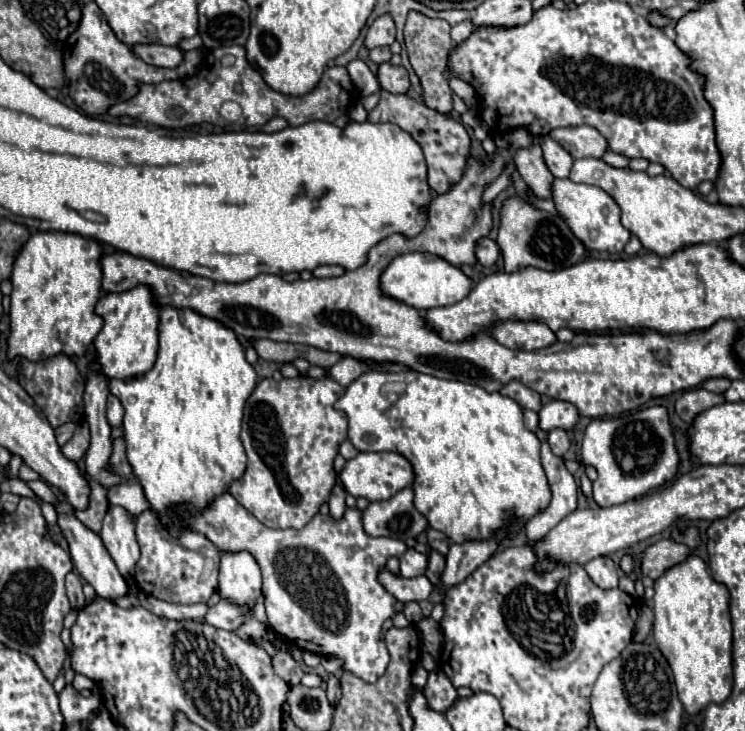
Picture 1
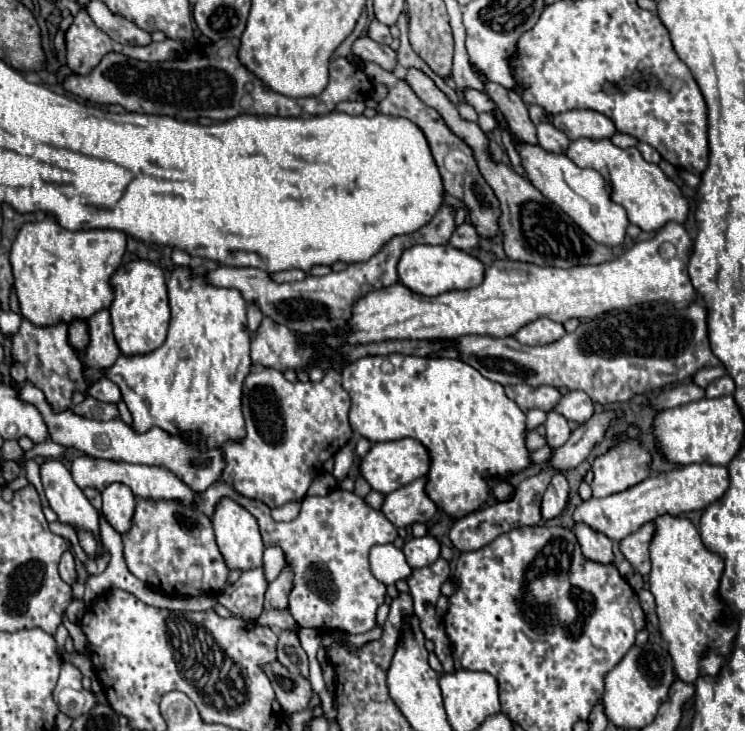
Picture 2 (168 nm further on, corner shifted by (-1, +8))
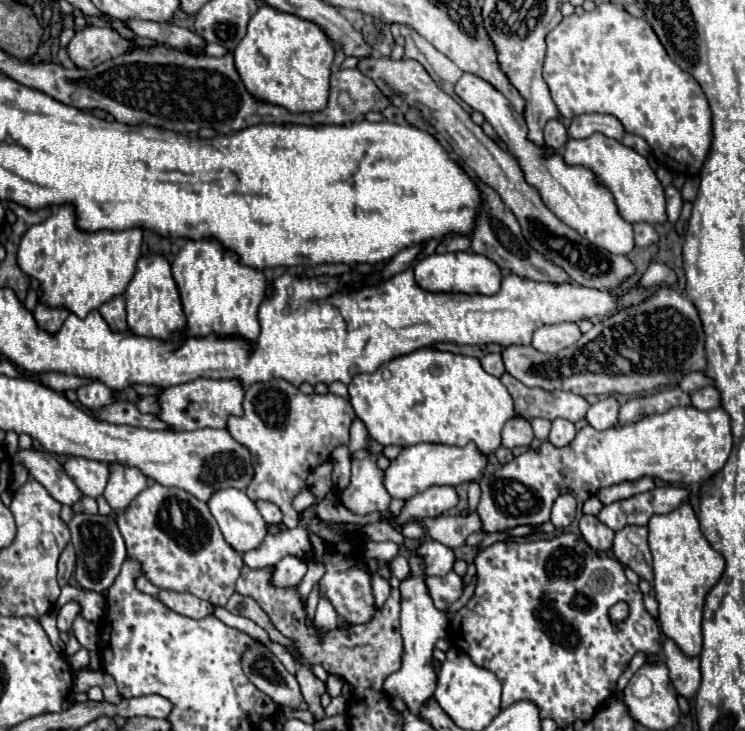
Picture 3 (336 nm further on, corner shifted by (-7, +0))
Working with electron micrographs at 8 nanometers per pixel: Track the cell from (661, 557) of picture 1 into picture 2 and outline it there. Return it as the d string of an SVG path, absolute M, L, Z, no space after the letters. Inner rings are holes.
M646 523L646 525L642 525L642 529L632 533L630 537L622 539L622 543L620 543L624 557L642 575L650 573L650 541L652 541L654 533L656 533L656 527L652 523Z

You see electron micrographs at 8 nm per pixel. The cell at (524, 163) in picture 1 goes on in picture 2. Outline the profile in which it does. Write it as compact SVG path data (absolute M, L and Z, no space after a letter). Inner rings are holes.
M480 75L480 79L486 85L488 97L496 103L498 111L508 119L510 131L514 133L514 141L516 143L538 145L536 127L528 117L528 107L524 105L524 101L512 89L506 89L506 87L494 85L494 83L486 83L486 77L482 77L482 75Z

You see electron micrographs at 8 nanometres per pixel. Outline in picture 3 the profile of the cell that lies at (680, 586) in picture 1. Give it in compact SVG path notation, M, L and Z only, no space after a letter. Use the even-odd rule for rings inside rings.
M682 503L670 513L652 515L648 521L650 531L650 551L654 557L654 591L660 605L660 627L666 637L676 641L676 645L690 657L700 655L702 649L702 605L708 589L716 585L724 573L724 557L714 551L704 535L700 533L698 517L690 503Z

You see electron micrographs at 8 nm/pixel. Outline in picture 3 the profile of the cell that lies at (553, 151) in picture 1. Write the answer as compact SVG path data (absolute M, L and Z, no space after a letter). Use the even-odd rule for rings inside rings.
M550 119L546 123L546 127L544 127L544 139L546 139L546 145L548 147L562 149L564 147L564 141L568 141L566 127L558 119Z

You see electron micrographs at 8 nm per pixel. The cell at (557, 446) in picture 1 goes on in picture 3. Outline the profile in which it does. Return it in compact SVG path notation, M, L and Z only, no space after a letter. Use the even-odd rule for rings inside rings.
M554 419L552 421L552 431L550 431L550 439L552 445L556 447L564 447L568 445L572 439L576 437L576 427L574 423L566 421L566 419Z

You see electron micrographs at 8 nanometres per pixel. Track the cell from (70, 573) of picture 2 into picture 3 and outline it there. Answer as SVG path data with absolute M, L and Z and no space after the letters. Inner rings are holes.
M66 545L66 549L62 551L60 559L58 559L58 583L60 587L64 587L70 579L70 575L74 573L74 563L76 563L76 555L72 545Z

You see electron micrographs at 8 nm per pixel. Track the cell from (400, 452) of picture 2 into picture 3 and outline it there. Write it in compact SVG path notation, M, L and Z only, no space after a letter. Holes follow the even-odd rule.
M418 443L406 447L396 459L392 459L390 467L384 473L384 487L392 497L406 501L432 485L460 485L460 483L476 481L484 473L486 465L488 465L488 457L476 447L476 443L468 443L466 447Z

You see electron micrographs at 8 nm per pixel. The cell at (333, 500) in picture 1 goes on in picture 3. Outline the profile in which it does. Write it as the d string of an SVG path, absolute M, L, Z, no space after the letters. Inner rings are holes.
M354 417L352 425L350 425L350 443L348 443L350 453L354 453L356 449L364 449L366 447L366 441L368 441L366 425L358 417Z

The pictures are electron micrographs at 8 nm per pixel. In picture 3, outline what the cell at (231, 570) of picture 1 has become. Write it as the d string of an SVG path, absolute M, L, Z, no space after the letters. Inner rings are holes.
M218 489L208 499L208 507L218 521L224 539L238 551L256 549L268 533L266 521L258 513L254 501L240 489Z

